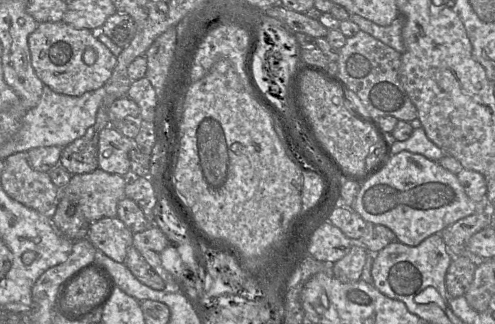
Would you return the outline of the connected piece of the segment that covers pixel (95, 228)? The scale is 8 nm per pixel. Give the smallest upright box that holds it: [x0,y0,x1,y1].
[88,217,134,263]

